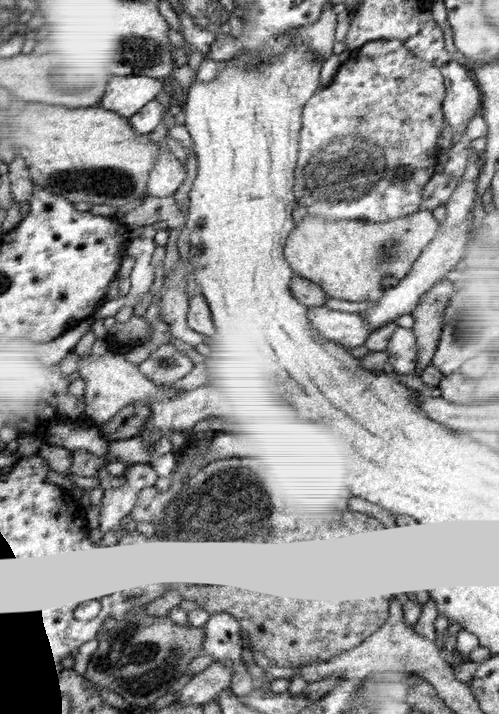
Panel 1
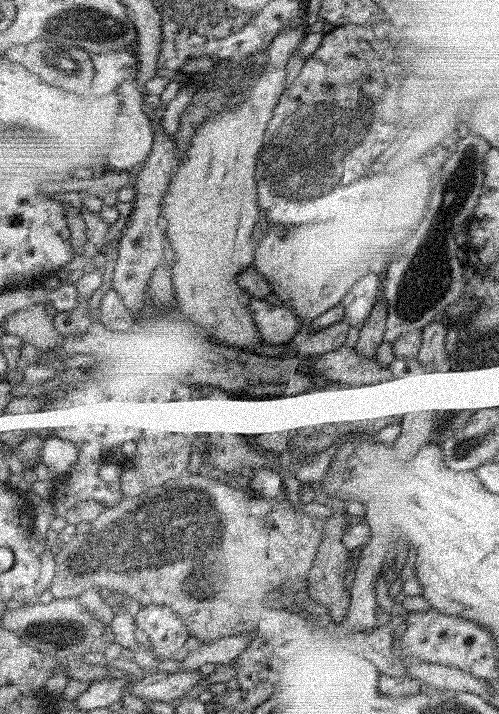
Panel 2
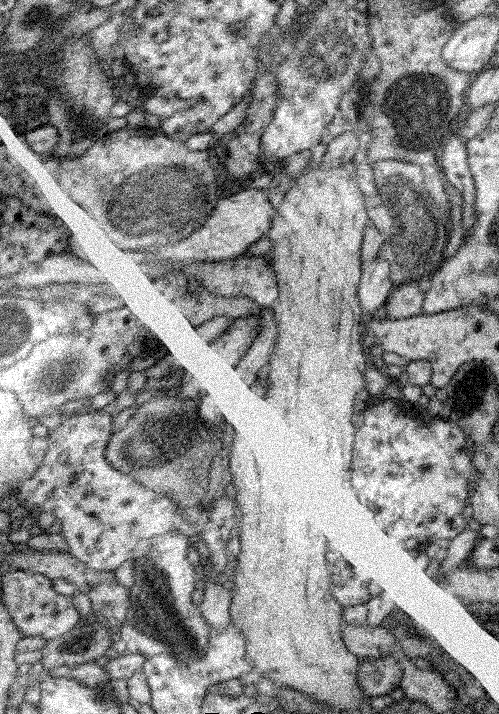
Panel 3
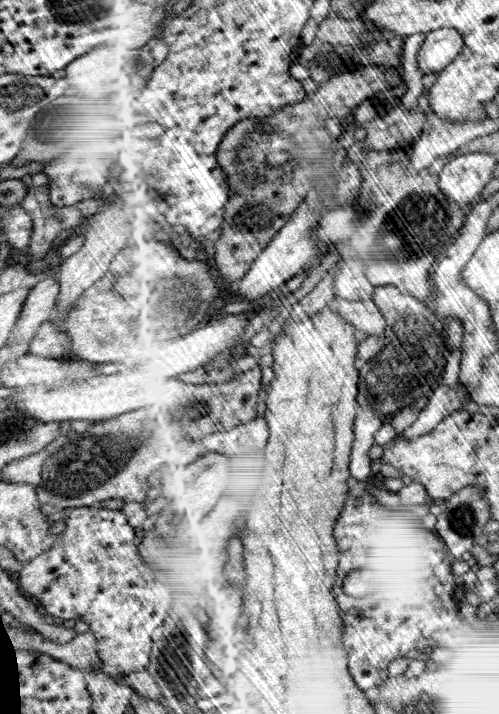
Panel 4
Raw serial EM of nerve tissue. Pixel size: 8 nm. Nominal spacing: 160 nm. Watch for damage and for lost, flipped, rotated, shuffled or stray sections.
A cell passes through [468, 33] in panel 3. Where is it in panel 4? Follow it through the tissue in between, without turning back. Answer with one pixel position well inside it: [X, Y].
[462, 179]

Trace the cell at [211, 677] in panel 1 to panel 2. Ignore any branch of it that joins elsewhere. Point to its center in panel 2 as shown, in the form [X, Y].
[100, 694]

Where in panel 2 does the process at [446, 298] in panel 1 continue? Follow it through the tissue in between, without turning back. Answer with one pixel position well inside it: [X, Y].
[372, 334]

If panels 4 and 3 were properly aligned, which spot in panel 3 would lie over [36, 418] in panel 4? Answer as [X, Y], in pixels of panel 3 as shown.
[10, 322]

